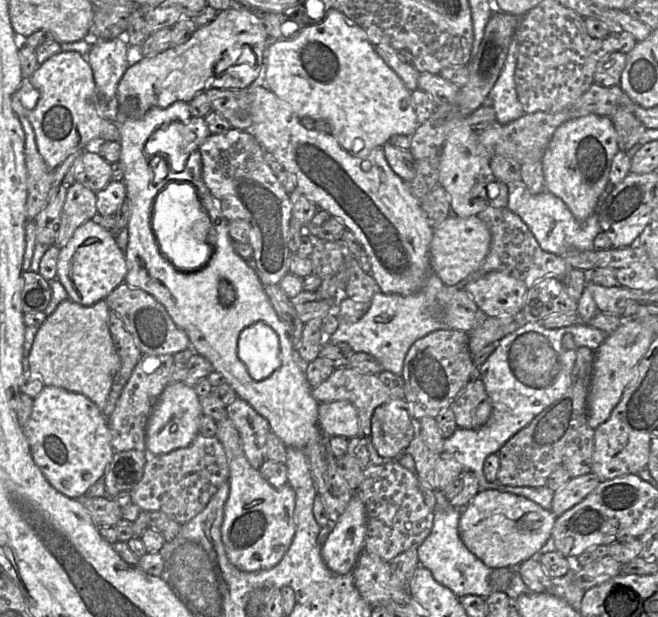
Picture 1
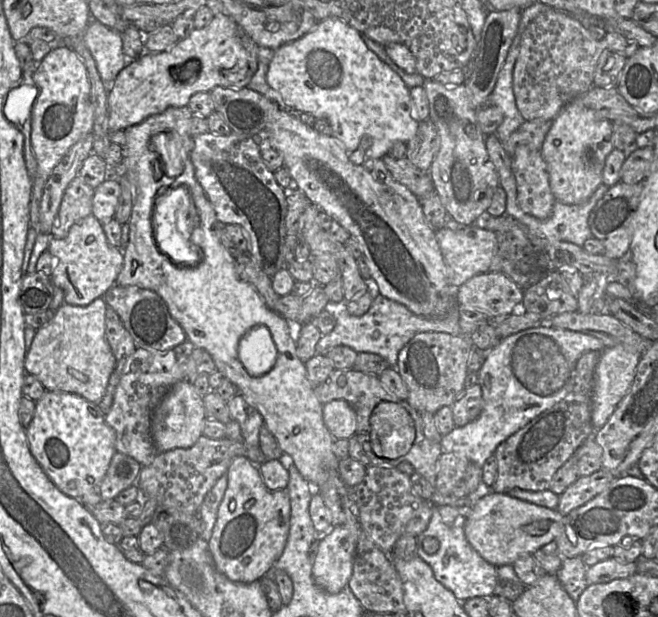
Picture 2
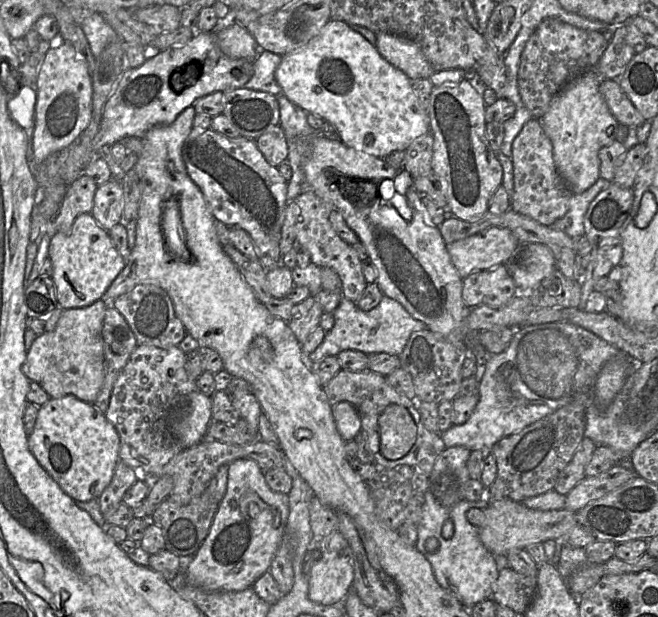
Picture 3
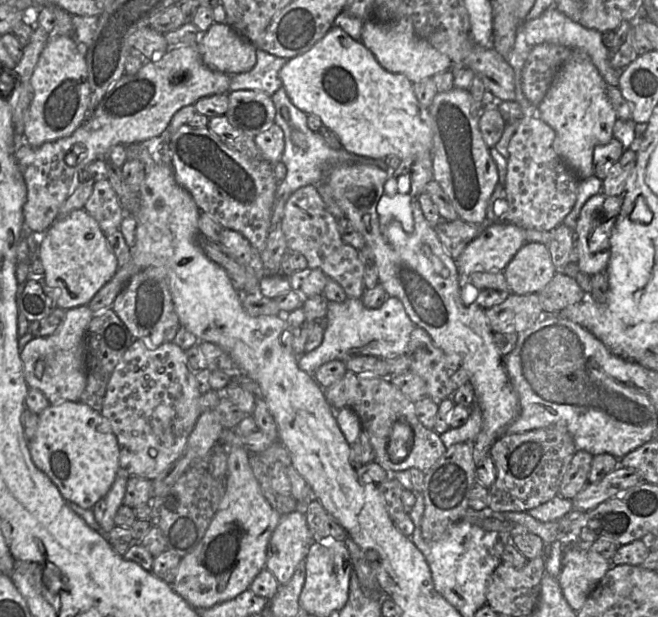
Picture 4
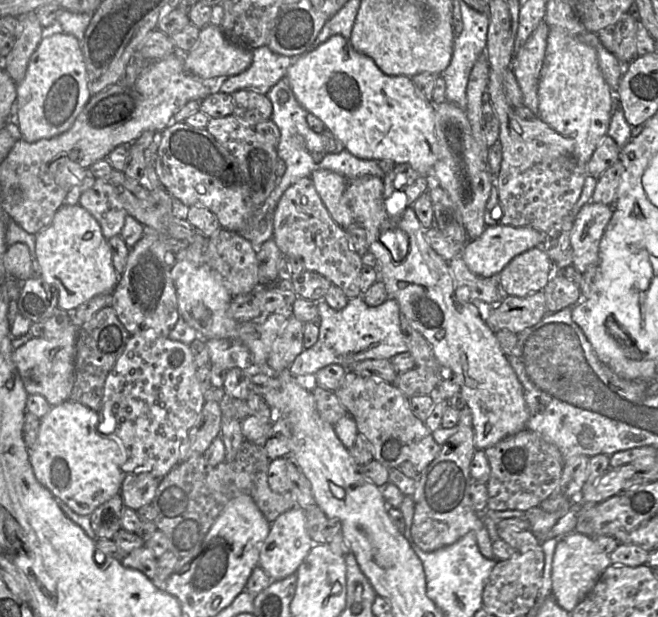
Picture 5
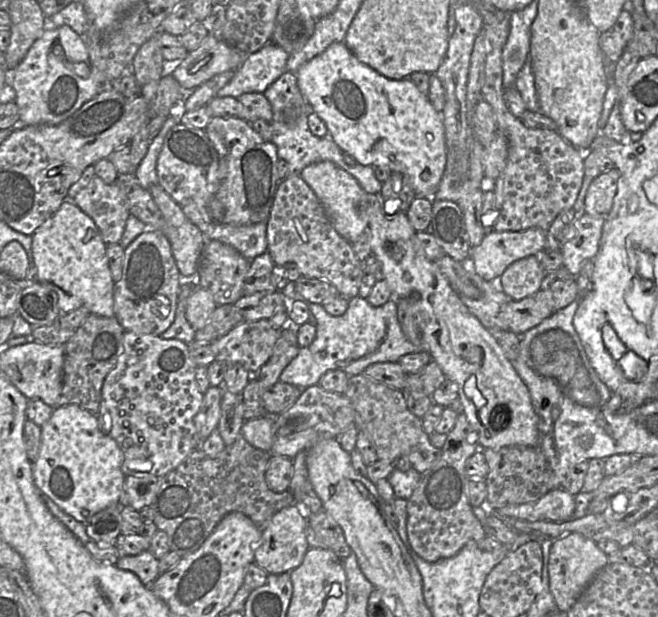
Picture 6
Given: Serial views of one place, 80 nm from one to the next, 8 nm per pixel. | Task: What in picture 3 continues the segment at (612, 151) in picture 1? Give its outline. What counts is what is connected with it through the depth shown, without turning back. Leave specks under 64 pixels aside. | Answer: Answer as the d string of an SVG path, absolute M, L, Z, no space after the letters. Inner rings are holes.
M595 70L573 79L552 98L548 110L540 119L553 145L556 169L573 194L586 191L600 178L598 153L615 141L619 126L599 91L601 80Z

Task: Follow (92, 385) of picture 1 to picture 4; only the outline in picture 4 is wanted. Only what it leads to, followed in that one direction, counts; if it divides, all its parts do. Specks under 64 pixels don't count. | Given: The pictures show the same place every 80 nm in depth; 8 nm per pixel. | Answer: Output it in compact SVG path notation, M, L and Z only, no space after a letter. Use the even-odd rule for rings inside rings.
M88 305L66 310L64 320L52 335L34 337L20 351L28 386L43 392L50 404L80 401L87 384L85 335L93 316L94 313Z

